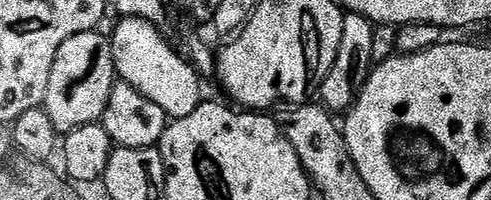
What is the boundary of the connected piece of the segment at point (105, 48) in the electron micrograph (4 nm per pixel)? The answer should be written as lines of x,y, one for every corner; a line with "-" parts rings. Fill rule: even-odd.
99,30
69,36
53,60
53,72
49,72
49,92
45,92
42,104
46,121
51,121
60,135
99,122
116,83
110,37

